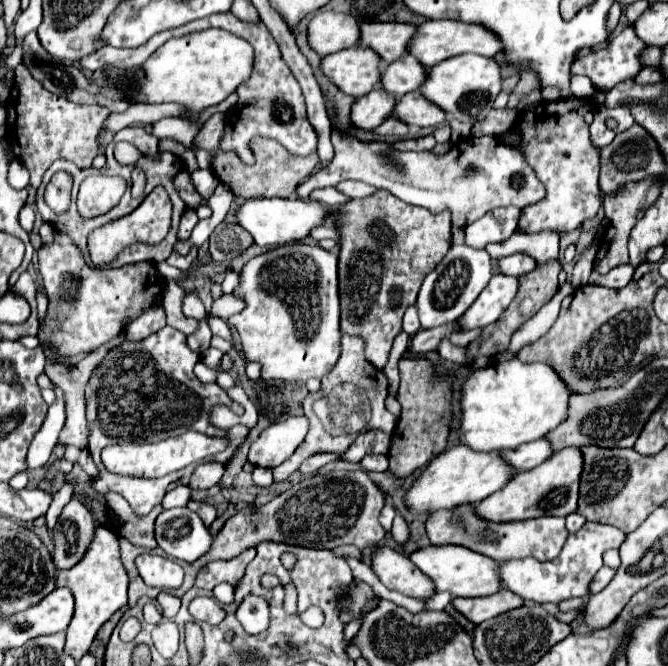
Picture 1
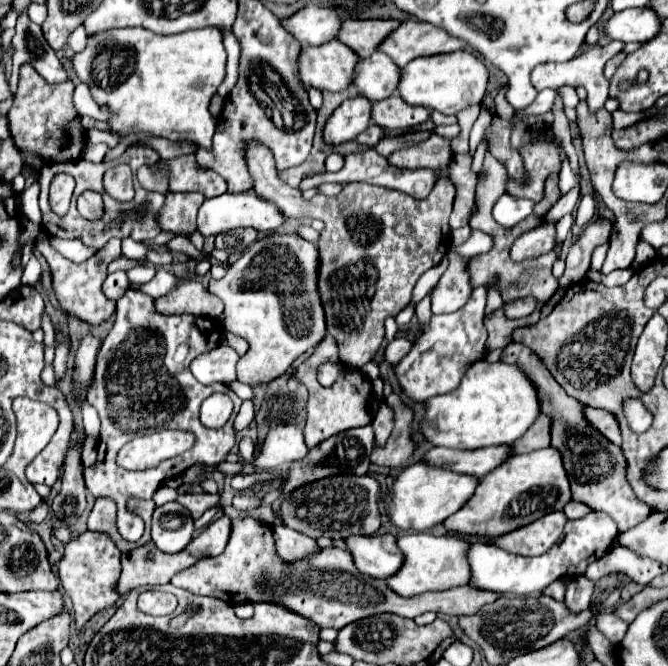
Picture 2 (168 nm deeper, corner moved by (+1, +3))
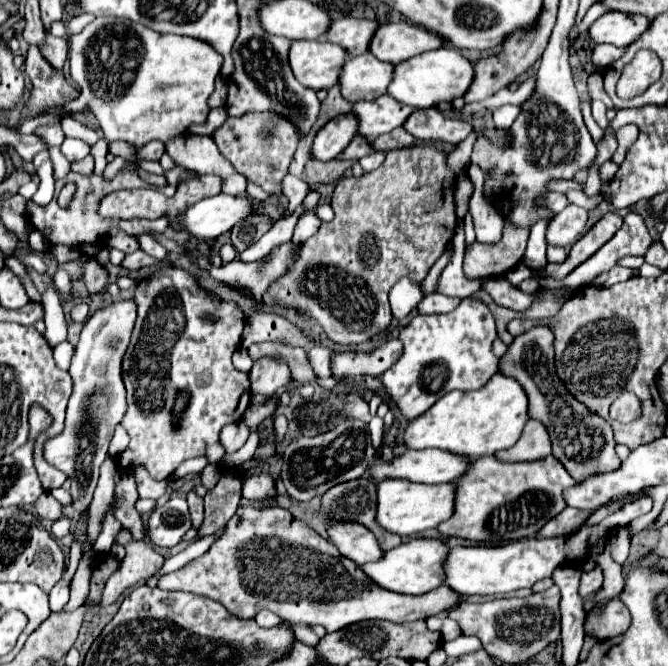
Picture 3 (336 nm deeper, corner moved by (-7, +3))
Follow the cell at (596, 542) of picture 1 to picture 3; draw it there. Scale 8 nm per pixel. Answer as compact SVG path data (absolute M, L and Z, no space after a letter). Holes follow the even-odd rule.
M642 497L630 505L624 505L610 517L606 517L600 525L588 527L582 525L576 533L554 537L554 539L520 539L510 541L506 545L478 545L478 547L452 547L446 563L444 563L444 583L462 595L498 595L510 593L522 587L532 587L536 581L550 577L552 571L574 559L586 559L590 553L588 549L596 547L600 537L608 537L614 527L628 525L636 517L648 513L652 509L652 497Z

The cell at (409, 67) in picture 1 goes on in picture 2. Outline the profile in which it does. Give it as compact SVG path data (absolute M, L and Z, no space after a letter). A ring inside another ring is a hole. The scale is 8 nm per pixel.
M376 51L356 67L354 87L370 101L380 101L396 91L396 81L400 81L400 67L386 53Z

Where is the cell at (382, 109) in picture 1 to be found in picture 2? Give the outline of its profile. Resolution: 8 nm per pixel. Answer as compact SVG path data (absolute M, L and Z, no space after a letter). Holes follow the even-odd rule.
M360 97L346 99L326 121L324 139L330 145L338 145L358 137L372 121L372 101Z

